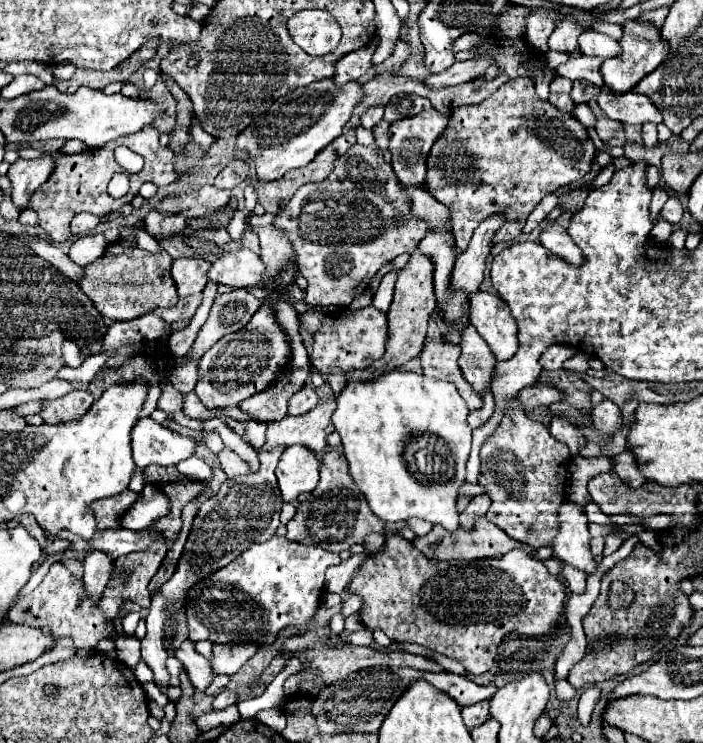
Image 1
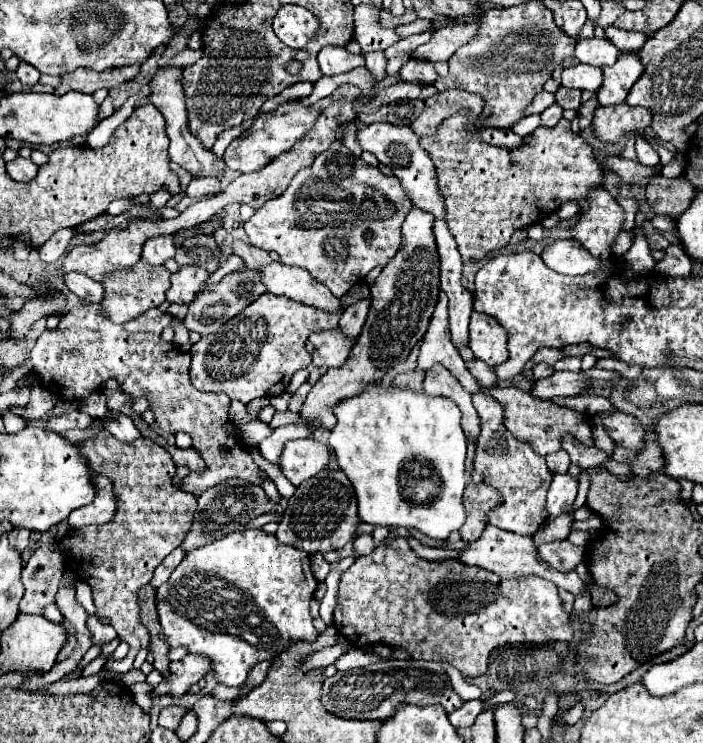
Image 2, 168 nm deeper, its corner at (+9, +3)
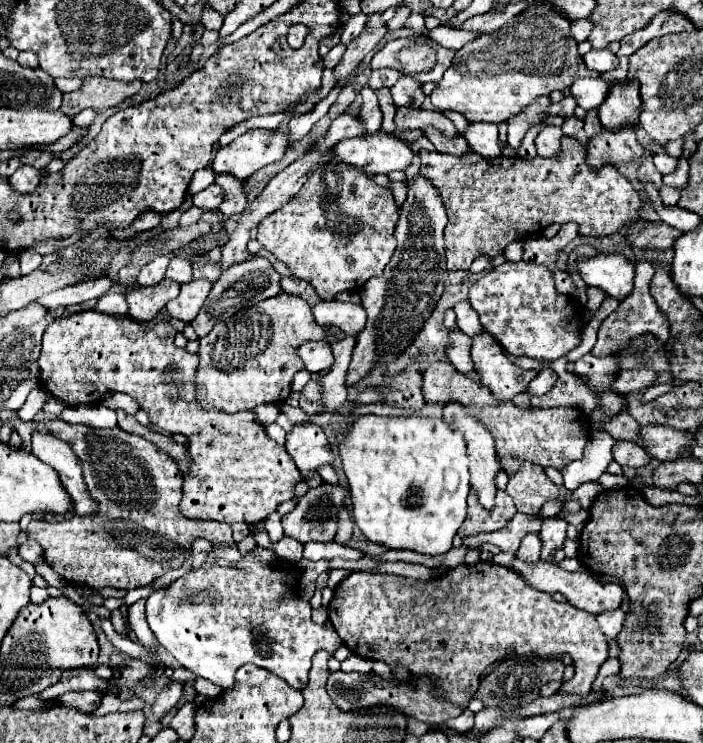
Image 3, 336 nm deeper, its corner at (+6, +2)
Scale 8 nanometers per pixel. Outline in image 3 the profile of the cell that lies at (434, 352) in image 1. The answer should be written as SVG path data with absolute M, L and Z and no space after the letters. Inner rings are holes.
M444 405L444 421L450 429L464 435L470 459L470 485L478 495L478 503L484 509L492 509L498 491L496 473L500 471L492 435L484 429L484 425L480 425L480 421L472 421L460 405Z

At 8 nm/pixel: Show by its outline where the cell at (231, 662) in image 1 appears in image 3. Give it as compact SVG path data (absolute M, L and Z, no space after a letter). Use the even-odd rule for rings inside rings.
M170 681L154 699L152 703L152 715L160 721L182 697L182 683L180 681Z

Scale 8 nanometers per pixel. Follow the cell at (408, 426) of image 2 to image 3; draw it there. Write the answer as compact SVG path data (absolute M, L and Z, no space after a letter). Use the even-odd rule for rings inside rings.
M362 415L340 437L340 455L350 483L352 515L362 535L386 549L410 549L424 555L442 555L452 549L452 539L466 519L468 457L464 437L448 429L444 419L378 417Z

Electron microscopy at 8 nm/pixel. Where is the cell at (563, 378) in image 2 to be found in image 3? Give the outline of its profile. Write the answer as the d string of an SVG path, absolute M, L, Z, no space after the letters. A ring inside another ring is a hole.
M632 369L632 371L620 371L618 379L614 381L614 389L620 393L634 393L634 391L646 391L650 385L654 385L658 379L658 373L654 369Z

